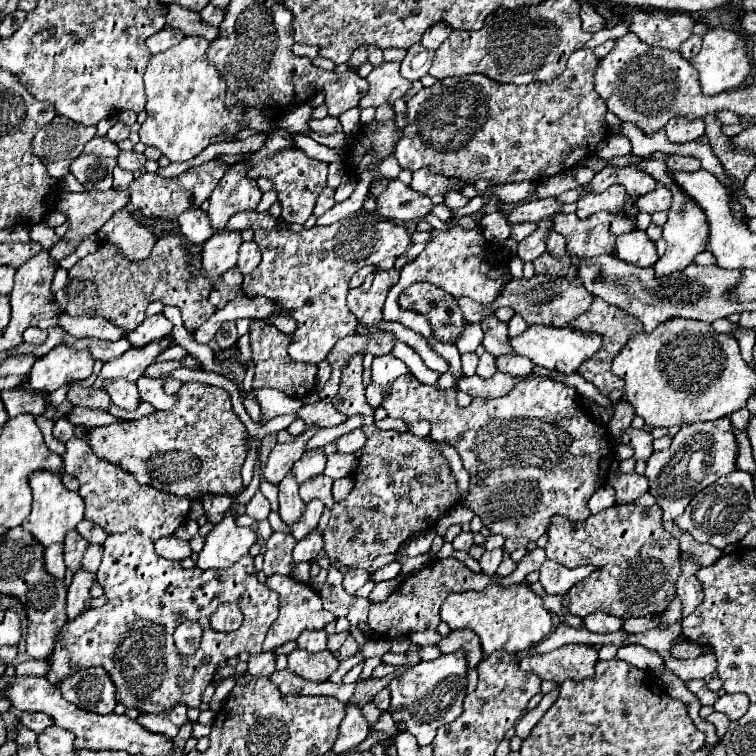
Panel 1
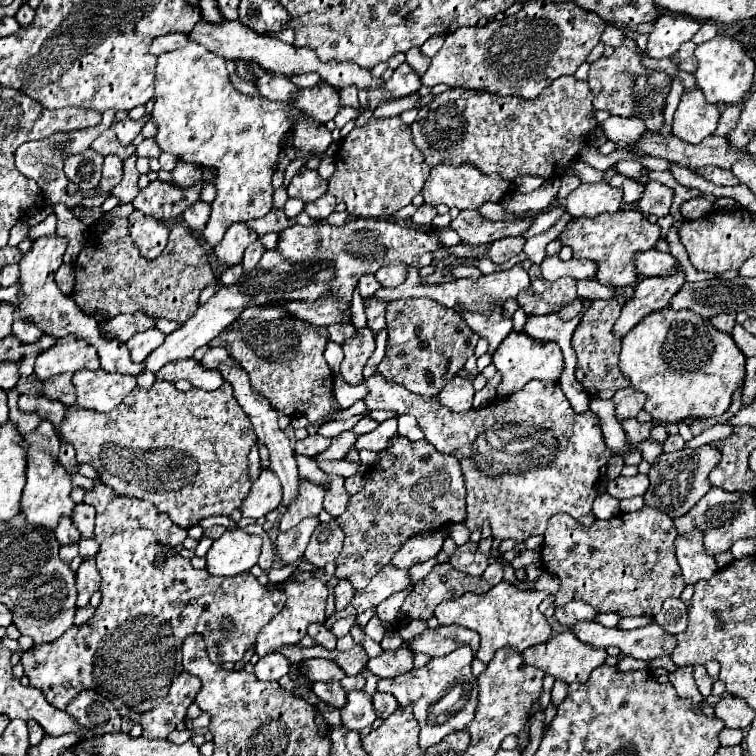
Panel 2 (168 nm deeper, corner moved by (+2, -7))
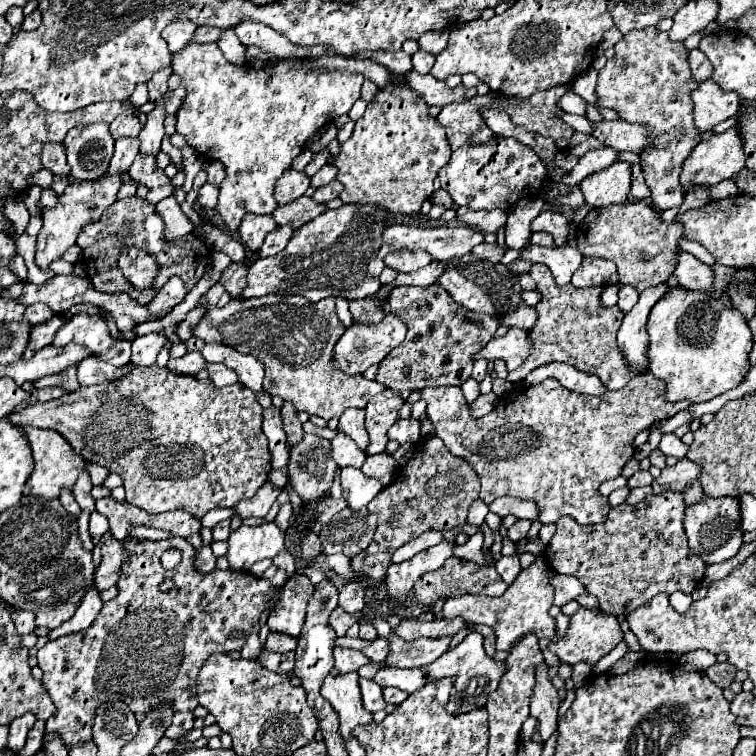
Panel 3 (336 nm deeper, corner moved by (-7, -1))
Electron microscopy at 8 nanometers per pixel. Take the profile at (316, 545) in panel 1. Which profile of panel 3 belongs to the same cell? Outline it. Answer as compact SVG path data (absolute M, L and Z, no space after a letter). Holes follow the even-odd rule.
M367 508L341 510L319 532L319 538L323 542L323 554L343 552L351 558L357 556L371 544L375 526L377 518L375 514L369 514Z

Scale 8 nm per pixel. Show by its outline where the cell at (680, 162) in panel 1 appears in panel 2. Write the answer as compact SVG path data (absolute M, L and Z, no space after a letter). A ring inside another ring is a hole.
M698 168L694 170L698 176L702 176L704 180L710 180L716 186L736 186L738 178L732 176L730 170L718 170L718 168Z

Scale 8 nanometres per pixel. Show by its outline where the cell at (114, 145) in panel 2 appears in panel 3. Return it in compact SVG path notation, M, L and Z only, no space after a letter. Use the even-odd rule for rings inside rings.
M119 114L119 118L115 118L111 122L111 136L123 138L123 136L137 136L141 132L141 122L135 114Z

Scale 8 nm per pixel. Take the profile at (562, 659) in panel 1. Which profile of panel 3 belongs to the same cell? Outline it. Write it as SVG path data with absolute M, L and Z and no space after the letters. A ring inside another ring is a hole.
M579 608L573 616L571 616L571 624L567 634L549 644L549 650L555 652L559 656L561 662L565 664L577 664L577 662L587 662L587 664L595 664L597 660L601 660L603 656L607 656L619 642L623 640L623 632L619 626L619 620L611 614L599 612L599 610L591 610L591 608Z

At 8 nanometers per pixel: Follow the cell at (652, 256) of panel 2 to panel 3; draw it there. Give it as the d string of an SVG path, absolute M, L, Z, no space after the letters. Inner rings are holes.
M681 252L679 254L675 276L677 276L679 284L685 286L685 288L689 288L689 290L713 292L713 282L715 282L713 268L707 266L707 264L703 264L701 260L697 260L689 252Z

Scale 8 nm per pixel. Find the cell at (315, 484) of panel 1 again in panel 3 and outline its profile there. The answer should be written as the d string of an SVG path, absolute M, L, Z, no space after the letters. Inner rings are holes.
M343 468L341 472L343 496L347 498L349 508L353 510L365 508L367 502L371 502L371 498L375 498L375 494L383 490L383 486L385 484L381 484L377 478L365 476L359 468Z

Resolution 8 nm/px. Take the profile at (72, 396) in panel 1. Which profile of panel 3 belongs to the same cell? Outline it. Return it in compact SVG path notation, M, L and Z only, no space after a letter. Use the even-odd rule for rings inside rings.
M71 366L69 370L61 372L61 374L53 374L53 376L45 376L41 380L37 380L33 384L35 388L47 388L47 386L61 386L65 392L75 392L79 388L77 376L75 376L75 368Z

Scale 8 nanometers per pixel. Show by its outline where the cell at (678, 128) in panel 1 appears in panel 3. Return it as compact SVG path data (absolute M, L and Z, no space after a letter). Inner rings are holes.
M705 80L691 94L695 104L695 126L701 132L711 130L715 124L731 118L739 110L739 96L735 92L723 92L713 80Z

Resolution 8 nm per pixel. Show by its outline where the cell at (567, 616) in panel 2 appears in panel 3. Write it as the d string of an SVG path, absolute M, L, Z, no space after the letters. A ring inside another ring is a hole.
M555 574L549 580L549 584L555 588L555 598L553 598L555 606L563 606L563 604L575 600L577 596L587 594L587 590L583 590L579 586L579 580L575 576L559 576L559 574Z

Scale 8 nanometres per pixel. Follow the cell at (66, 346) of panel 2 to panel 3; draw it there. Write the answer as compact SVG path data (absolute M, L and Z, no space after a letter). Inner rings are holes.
M81 312L67 318L59 328L53 346L65 346L69 342L87 346L93 350L95 358L103 358L113 366L125 366L131 358L131 342L113 338L101 316L89 316Z

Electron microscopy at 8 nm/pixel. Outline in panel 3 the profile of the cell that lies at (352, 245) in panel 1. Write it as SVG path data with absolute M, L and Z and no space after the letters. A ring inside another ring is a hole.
M391 224L385 228L383 234L383 246L379 250L379 256L385 258L389 252L397 252L397 250L425 250L433 256L433 260L445 262L451 260L455 256L463 256L469 254L477 244L481 244L485 240L485 234L471 228L471 226L441 226L441 228L419 228L419 226L405 226L405 224Z

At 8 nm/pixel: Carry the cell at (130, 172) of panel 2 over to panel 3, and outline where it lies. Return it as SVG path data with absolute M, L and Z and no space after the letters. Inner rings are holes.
M167 90L165 98L147 114L147 122L145 122L145 128L141 130L139 134L139 140L141 140L141 152L147 152L147 154L157 154L159 152L159 144L161 144L161 138L165 136L165 130L163 130L163 120L165 120L165 102L167 98L171 96L171 90Z

